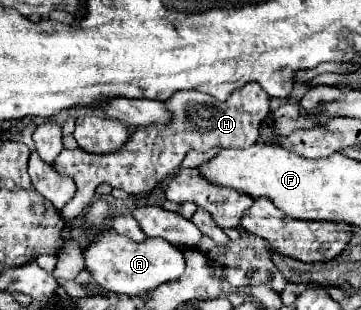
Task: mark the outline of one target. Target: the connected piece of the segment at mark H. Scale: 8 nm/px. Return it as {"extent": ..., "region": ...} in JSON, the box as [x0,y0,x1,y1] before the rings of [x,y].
{"extent":[51,83,271,243],"region":[[[249,83],[249,87],[233,93],[225,103],[215,103],[215,99],[201,95],[199,91],[179,91],[165,105],[169,111],[173,111],[173,123],[169,123],[169,127],[139,127],[131,133],[129,143],[121,147],[121,151],[109,155],[93,155],[83,149],[63,149],[51,163],[61,175],[71,177],[77,185],[75,199],[61,209],[61,217],[65,221],[61,235],[63,243],[71,237],[75,219],[93,203],[97,185],[109,183],[111,187],[123,189],[137,199],[147,199],[165,177],[181,167],[181,161],[189,149],[209,151],[211,147],[241,149],[255,145],[259,137],[259,123],[271,111],[271,97],[257,87],[257,83]]]}

